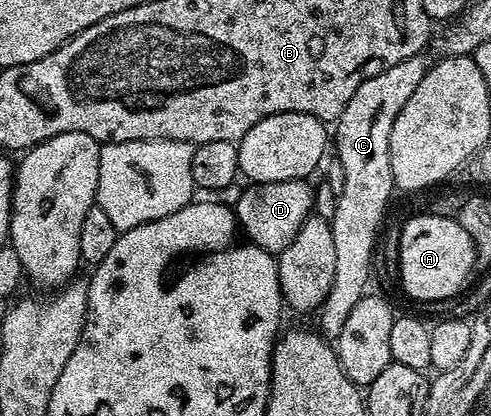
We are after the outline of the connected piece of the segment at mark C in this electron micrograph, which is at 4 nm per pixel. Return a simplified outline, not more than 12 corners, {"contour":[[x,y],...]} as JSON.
{"contour":[[431,64],[364,79],[333,126],[344,191],[317,328],[337,339],[367,296],[396,193],[392,123]]}

